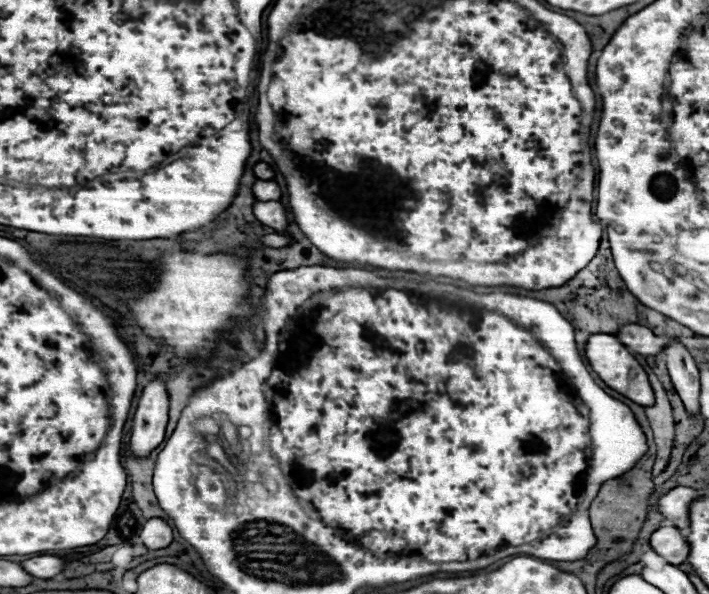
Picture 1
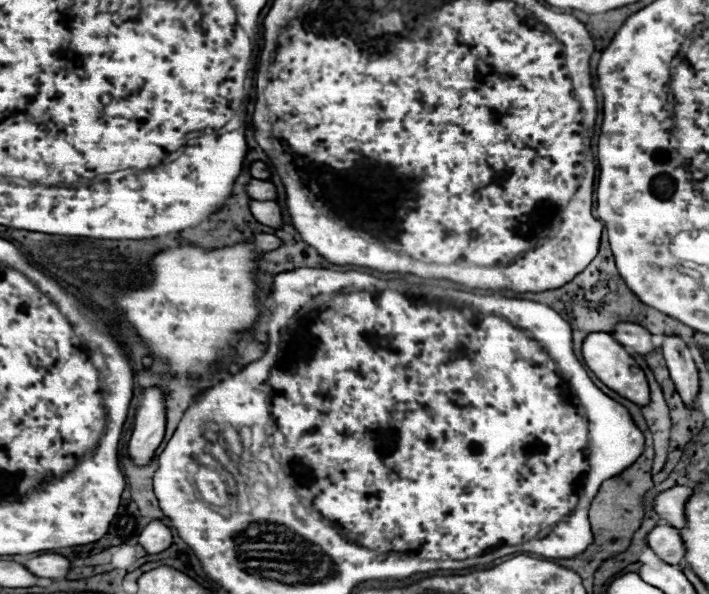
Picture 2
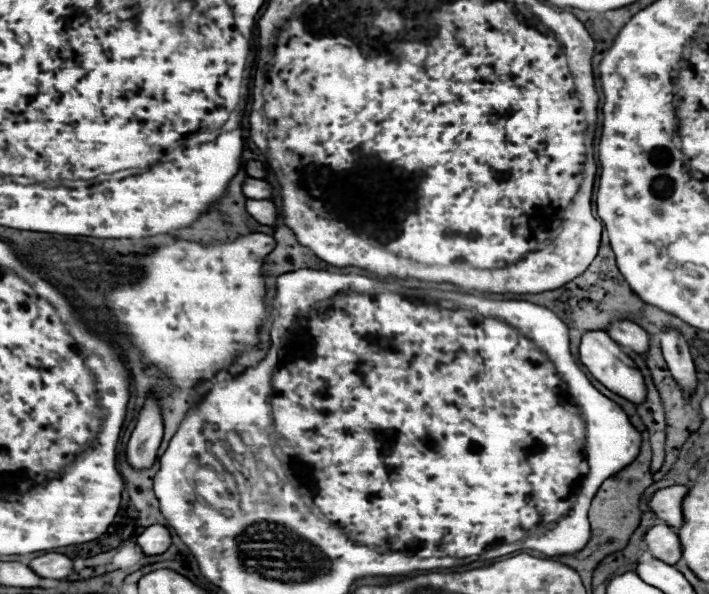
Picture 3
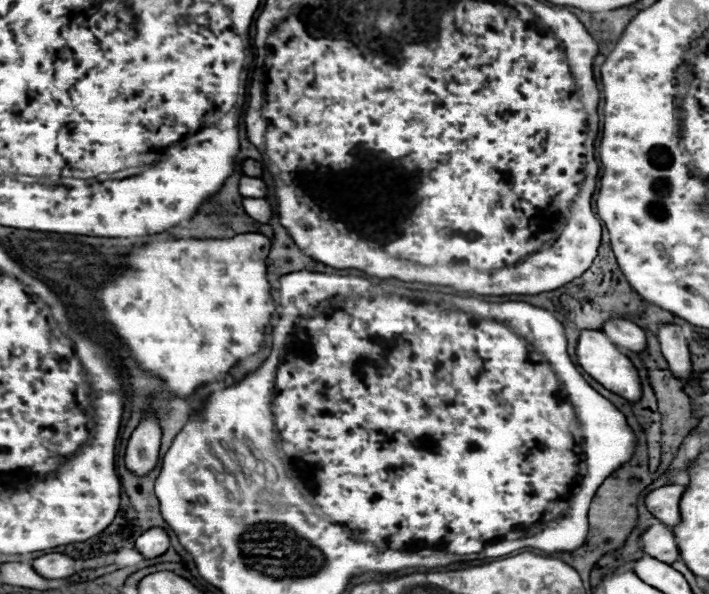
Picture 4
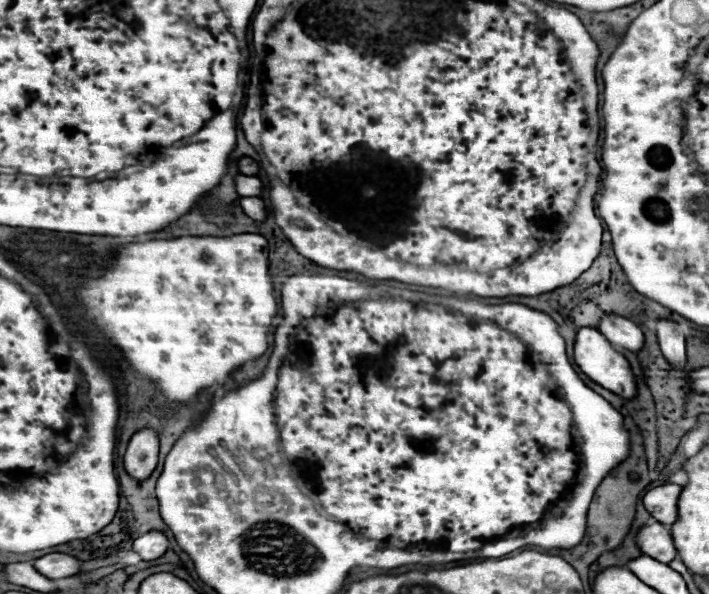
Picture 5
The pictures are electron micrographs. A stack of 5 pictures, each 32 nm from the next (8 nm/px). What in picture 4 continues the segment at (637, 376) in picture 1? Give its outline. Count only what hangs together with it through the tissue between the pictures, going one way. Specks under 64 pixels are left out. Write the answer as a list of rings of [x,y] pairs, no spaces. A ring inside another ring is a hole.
[[[582,330],[580,334],[580,342],[578,342],[578,348],[576,348],[576,358],[578,358],[578,364],[596,380],[600,382],[604,388],[608,388],[610,392],[634,402],[634,400],[640,400],[642,398],[642,382],[640,382],[640,376],[638,376],[638,370],[634,368],[632,360],[622,354],[610,340],[604,332],[600,330]]]

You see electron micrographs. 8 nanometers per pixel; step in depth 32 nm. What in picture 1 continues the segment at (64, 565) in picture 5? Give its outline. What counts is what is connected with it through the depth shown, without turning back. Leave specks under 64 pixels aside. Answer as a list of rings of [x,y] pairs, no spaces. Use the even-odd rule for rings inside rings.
[[[36,556],[22,562],[22,568],[34,578],[54,578],[64,570],[64,560],[58,556]]]

